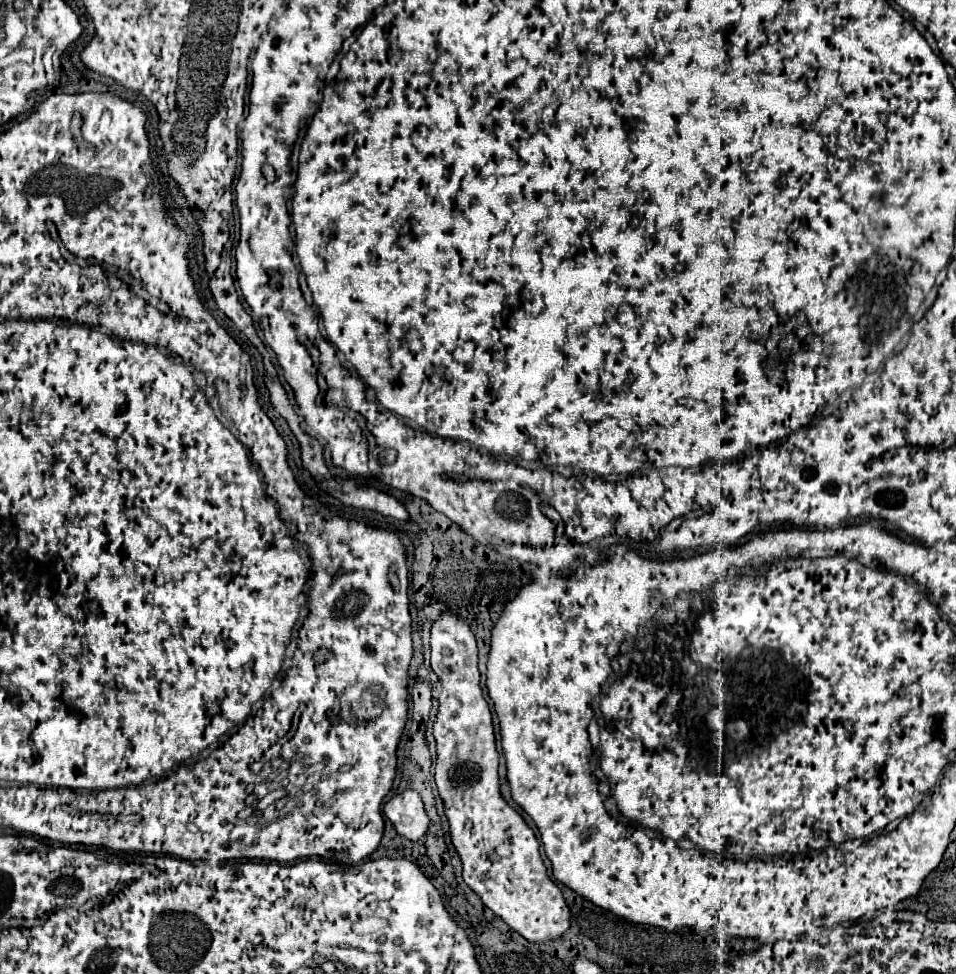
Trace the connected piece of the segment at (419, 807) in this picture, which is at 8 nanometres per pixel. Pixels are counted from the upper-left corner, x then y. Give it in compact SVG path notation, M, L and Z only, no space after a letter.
M412 788L394 794L384 804L384 816L392 822L396 832L408 840L420 840L428 830L428 816L422 798Z

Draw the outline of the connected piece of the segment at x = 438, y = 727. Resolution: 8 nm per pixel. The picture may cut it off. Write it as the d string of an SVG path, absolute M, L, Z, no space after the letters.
M444 612L432 626L430 646L432 670L440 682L438 712L432 728L436 738L434 778L444 802L452 844L462 860L462 878L486 908L526 940L556 940L570 928L570 908L558 884L548 876L534 832L500 794L494 726L490 706L478 686L474 634L466 622Z

